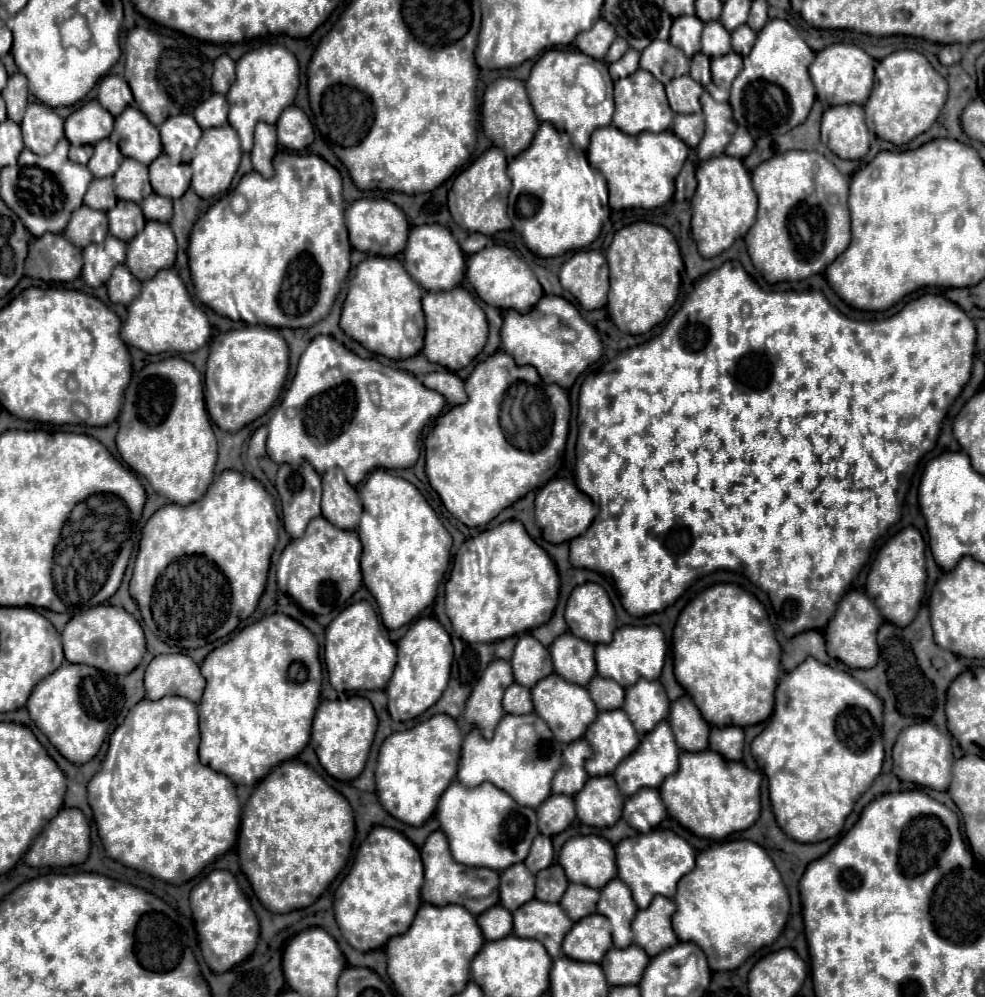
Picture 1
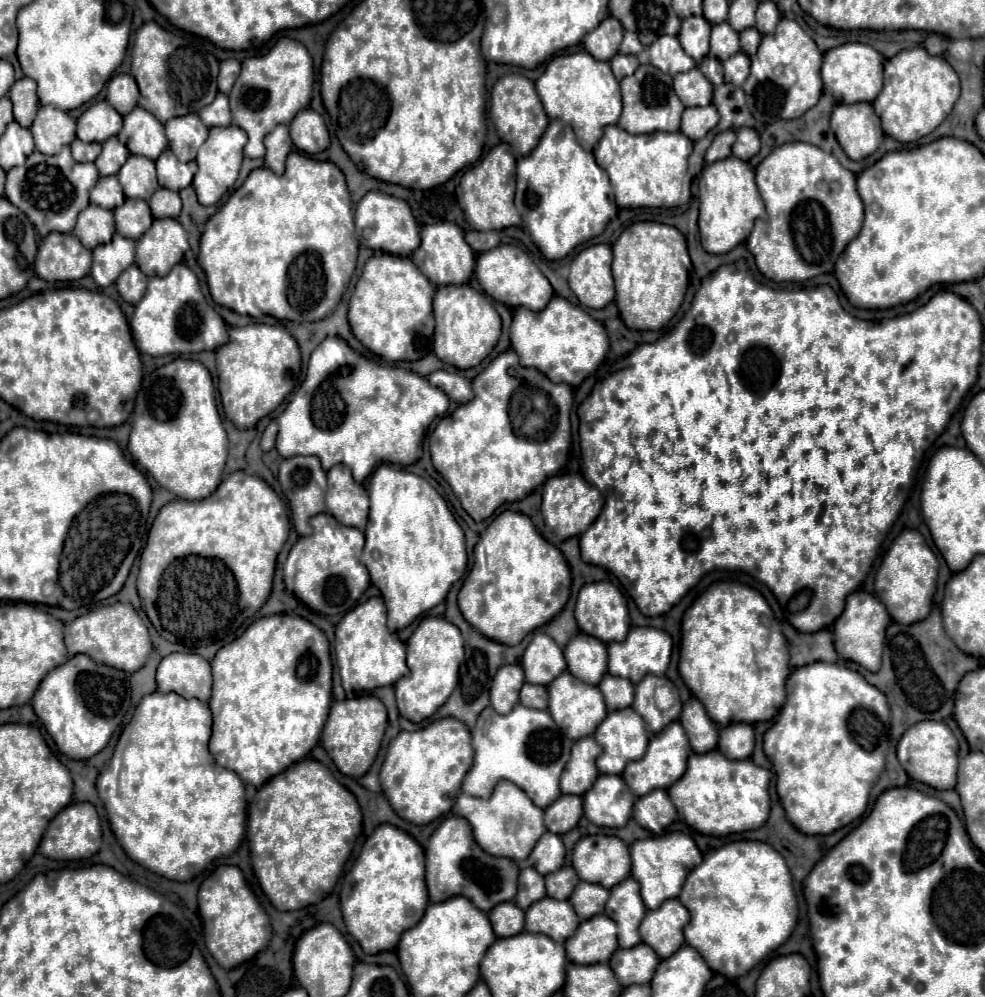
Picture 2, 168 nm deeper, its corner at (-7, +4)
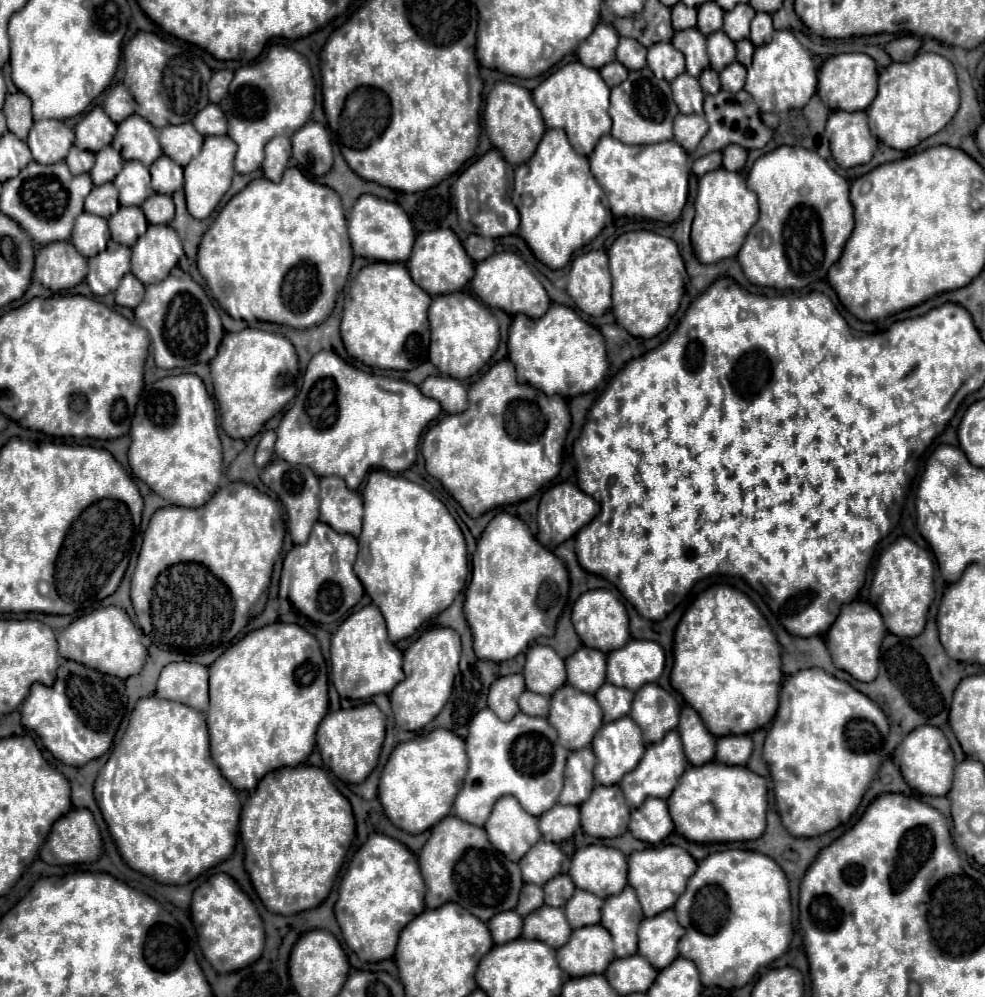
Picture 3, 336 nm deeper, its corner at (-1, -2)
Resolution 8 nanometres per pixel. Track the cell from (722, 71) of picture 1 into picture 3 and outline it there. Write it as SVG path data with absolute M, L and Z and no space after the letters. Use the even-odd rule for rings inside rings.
M738 61L730 63L730 67L720 73L720 81L724 91L740 91L746 81L746 67L742 67L742 63Z

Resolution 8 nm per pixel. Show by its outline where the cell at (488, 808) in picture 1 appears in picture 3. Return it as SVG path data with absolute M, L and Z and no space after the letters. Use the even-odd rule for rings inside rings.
M514 797L496 801L484 829L494 849L502 851L510 861L522 859L522 855L526 855L526 851L542 837L538 819L526 813Z

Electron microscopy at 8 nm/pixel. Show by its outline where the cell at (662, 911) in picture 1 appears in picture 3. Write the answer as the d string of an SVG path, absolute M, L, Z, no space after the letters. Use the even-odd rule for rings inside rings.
M666 909L656 917L644 919L638 929L638 953L648 959L654 969L668 967L678 957L678 941L684 927L676 921L676 913Z

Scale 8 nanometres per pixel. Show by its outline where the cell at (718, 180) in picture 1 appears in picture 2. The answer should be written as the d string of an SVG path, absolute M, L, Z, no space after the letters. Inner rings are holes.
M726 157L724 161L714 161L706 165L700 175L698 185L698 199L700 199L700 243L708 253L728 253L738 243L748 239L752 225L758 217L764 217L764 203L756 189L754 169L740 161L738 157Z

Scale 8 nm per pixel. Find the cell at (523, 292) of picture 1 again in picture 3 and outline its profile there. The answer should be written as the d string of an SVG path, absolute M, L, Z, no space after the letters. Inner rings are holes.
M510 251L494 253L490 259L484 259L482 263L478 263L476 275L472 279L472 289L488 307L502 309L508 315L524 313L528 317L542 317L552 303L546 295L546 289L534 277L534 273L528 269L524 259L516 253L510 253Z

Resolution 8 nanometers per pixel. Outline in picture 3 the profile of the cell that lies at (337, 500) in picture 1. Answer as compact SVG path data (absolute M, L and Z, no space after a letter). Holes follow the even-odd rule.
M322 477L320 479L320 521L328 523L338 533L348 533L358 537L362 529L362 497L348 489L340 477Z

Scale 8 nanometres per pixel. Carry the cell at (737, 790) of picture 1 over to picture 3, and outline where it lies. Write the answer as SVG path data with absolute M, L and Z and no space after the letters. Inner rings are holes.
M718 761L688 767L668 797L676 831L692 843L732 843L758 839L766 829L768 787L766 779L748 767L730 767Z

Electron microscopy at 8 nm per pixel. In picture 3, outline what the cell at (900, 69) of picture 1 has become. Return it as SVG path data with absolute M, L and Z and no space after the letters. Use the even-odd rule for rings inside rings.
M918 53L912 61L890 63L880 73L878 95L868 107L876 137L892 149L912 149L922 139L944 129L960 107L960 91L952 63L938 53Z

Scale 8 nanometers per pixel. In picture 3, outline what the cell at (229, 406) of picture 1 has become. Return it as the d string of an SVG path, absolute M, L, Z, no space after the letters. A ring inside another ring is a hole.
M246 327L238 333L226 333L218 355L210 361L210 375L214 383L214 395L220 407L220 425L232 439L248 441L262 431L264 423L282 411L296 395L296 377L298 377L298 355L294 345L280 333L268 333L262 329Z

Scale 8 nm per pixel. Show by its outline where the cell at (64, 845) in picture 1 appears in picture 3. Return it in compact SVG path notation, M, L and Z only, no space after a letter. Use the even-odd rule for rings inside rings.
M72 809L58 819L40 849L46 863L92 863L100 855L100 833L88 809ZM52 847L52 857L50 857Z

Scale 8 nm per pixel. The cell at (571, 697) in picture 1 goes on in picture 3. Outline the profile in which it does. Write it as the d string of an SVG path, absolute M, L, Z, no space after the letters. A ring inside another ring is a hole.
M564 685L550 697L548 721L558 731L562 747L576 751L590 745L594 731L602 725L602 709L594 695Z

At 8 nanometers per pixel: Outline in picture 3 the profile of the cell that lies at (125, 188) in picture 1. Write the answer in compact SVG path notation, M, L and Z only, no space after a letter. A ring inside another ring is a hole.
M126 161L124 169L116 175L114 185L120 191L120 205L136 205L140 207L150 193L150 173L138 161Z

